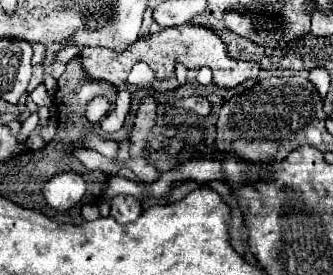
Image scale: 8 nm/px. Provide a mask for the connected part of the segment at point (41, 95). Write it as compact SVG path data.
M39 85L39 87L35 87L33 91L31 91L31 99L37 103L37 105L45 105L45 107L49 107L51 105L51 97L49 97L49 93L47 93L47 89L45 89L45 85Z

